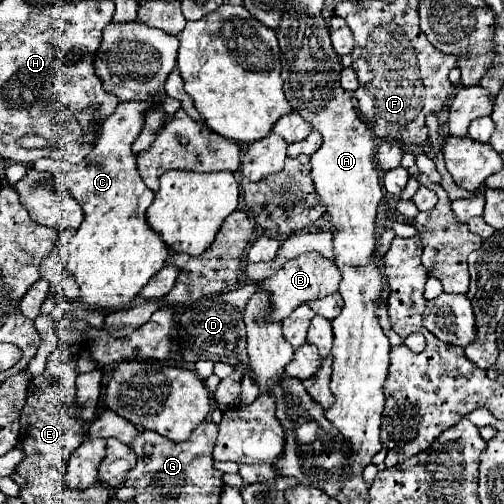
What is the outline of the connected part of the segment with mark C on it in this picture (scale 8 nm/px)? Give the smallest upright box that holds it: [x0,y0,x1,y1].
[33,97,169,311]

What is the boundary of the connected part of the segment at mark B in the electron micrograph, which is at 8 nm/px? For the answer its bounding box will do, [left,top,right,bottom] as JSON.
[261,253,341,321]

